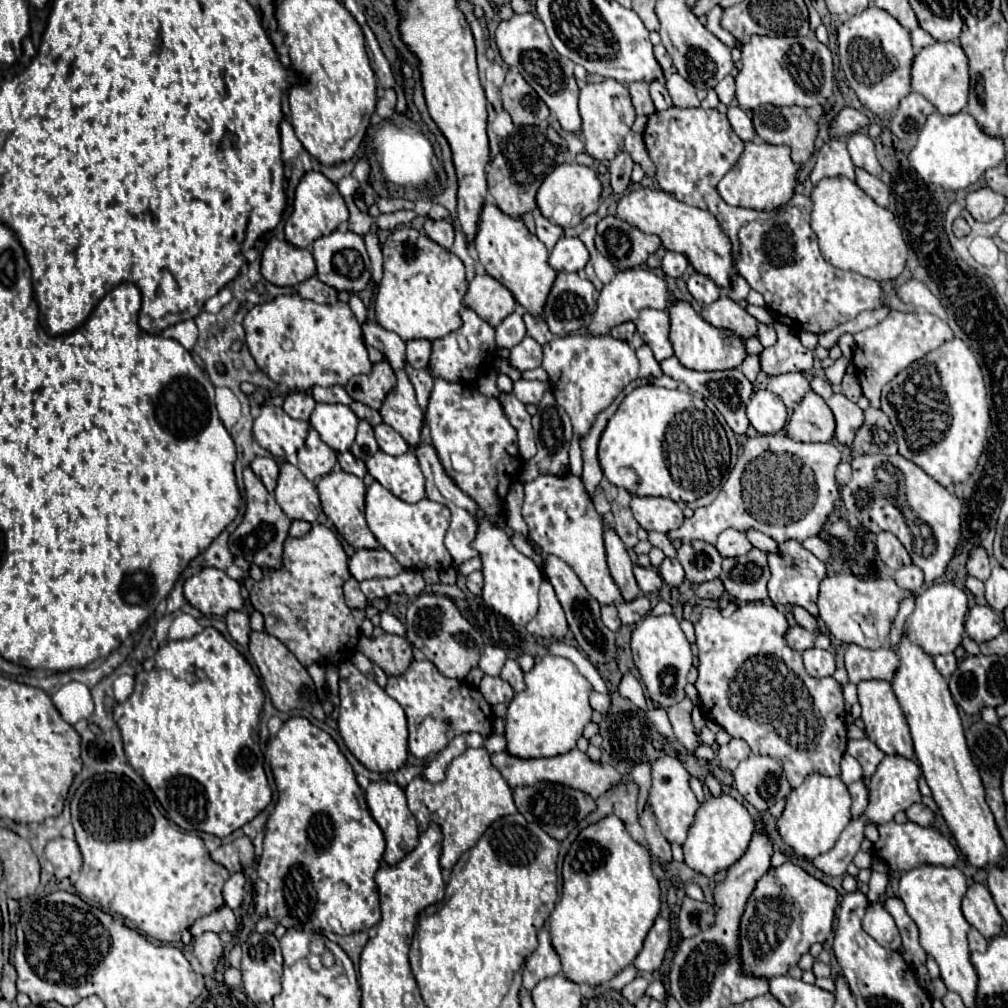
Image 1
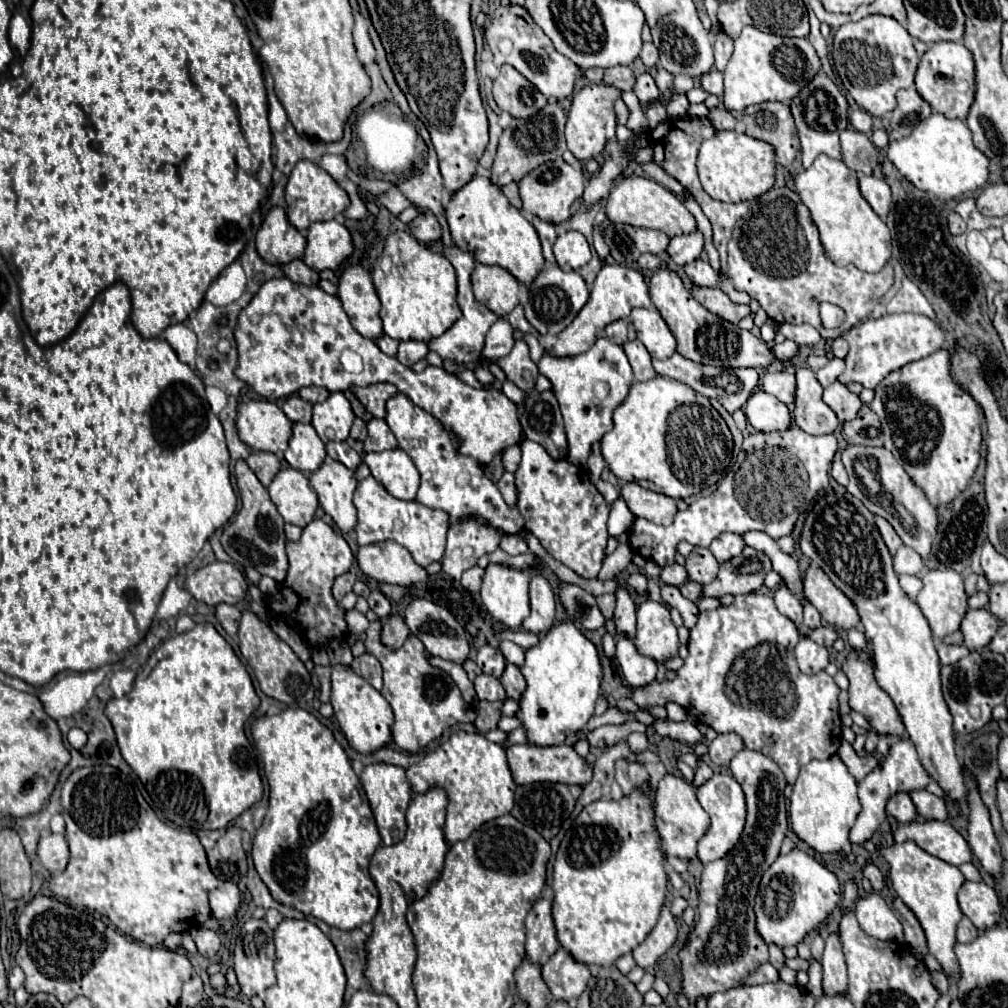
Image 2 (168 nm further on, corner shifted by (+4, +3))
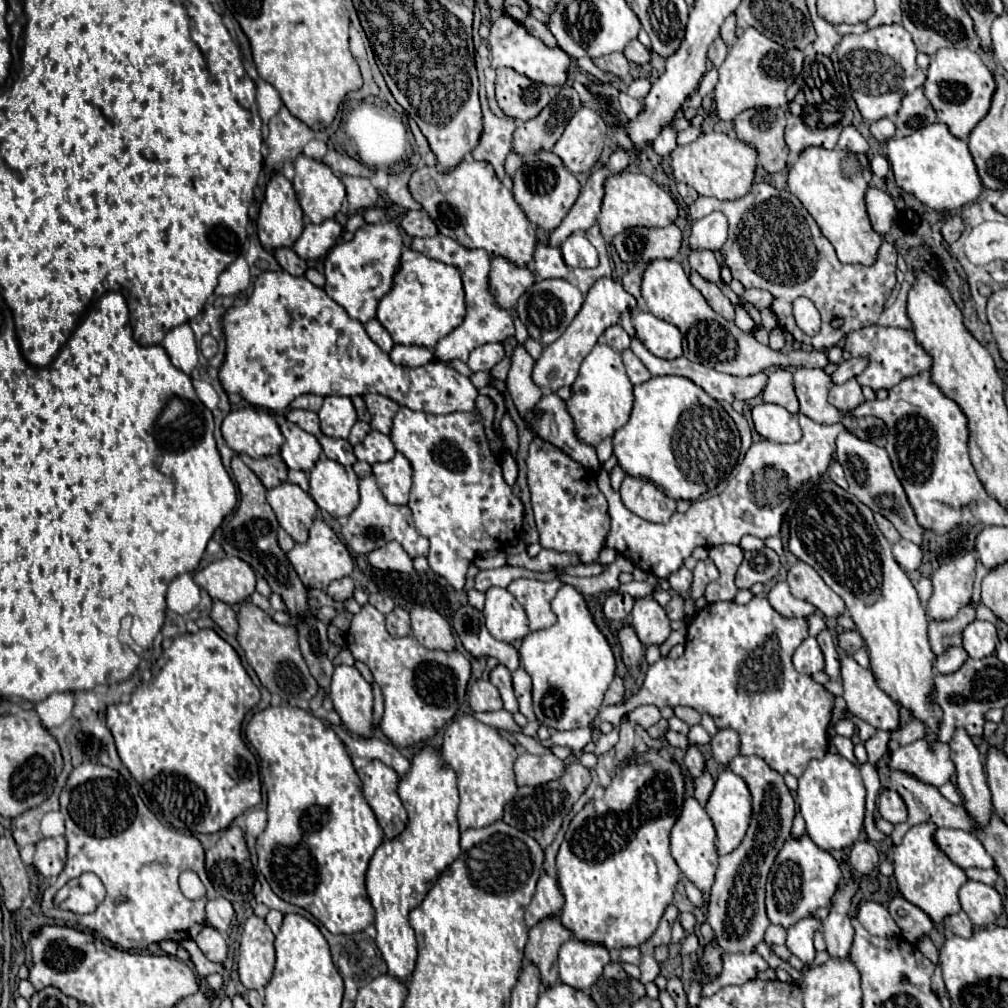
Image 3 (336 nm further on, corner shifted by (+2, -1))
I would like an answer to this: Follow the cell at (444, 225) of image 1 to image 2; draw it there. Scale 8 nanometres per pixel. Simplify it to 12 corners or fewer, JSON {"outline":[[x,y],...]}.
{"outline":[[431,211],[411,223],[411,235],[421,241],[441,239],[441,225]]}

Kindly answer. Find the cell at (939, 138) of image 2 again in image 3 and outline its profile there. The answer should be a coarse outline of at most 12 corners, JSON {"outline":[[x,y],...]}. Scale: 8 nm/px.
{"outline":[[945,123],[889,139],[897,185],[931,209],[983,191],[967,141]]}

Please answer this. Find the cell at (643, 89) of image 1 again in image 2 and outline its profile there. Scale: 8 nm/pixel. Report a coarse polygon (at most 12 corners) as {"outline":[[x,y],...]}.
{"outline":[[627,65],[605,69],[603,83],[631,91],[635,73]]}

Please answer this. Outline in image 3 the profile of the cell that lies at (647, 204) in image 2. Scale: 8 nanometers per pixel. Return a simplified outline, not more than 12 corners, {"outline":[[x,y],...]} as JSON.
{"outline":[[639,171],[609,177],[599,213],[605,239],[667,227],[679,207]]}

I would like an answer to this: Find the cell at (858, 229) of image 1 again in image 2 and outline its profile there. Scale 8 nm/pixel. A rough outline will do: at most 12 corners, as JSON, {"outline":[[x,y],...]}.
{"outline":[[821,153],[795,177],[827,255],[881,271],[885,221],[857,173]]}

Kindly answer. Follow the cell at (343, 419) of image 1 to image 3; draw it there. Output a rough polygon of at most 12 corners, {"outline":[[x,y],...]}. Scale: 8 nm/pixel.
{"outline":[[325,397],[323,435],[347,439],[357,421],[351,399]]}

